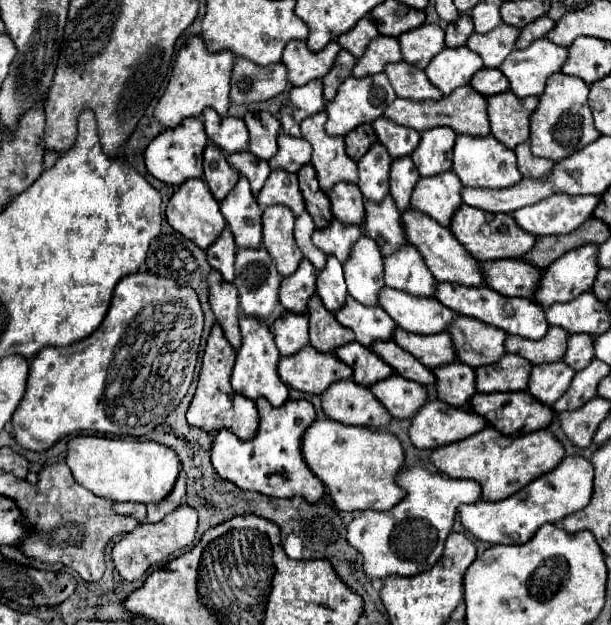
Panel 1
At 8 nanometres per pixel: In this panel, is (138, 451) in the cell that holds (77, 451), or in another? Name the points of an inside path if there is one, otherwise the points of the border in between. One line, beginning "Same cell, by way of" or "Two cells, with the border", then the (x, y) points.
Same cell, by way of (107, 459)

